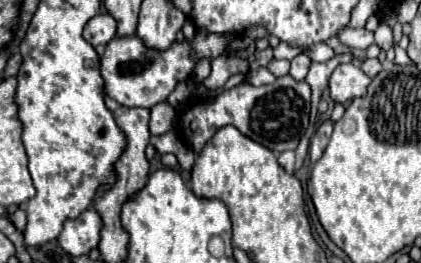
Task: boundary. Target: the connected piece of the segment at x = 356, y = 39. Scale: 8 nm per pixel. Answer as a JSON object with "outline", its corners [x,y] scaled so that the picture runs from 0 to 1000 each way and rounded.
{"outline":[[[819,106],[810,129],[805,129],[810,160],[824,167],[829,183],[857,183],[857,190],[872,190],[891,152],[886,152],[886,122],[857,106],[857,114],[843,114],[843,106]]]}

